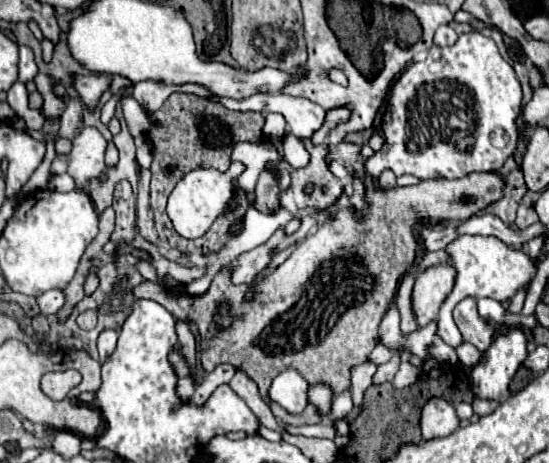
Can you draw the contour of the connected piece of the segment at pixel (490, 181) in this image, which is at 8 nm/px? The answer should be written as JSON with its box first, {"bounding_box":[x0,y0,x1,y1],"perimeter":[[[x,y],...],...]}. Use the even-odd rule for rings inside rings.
{"bounding_box":[133,173,505,425],"perimeter":[[[469,173],[461,179],[427,179],[413,187],[395,187],[391,191],[369,191],[367,199],[371,207],[367,209],[363,221],[361,217],[353,215],[349,207],[341,207],[337,217],[329,223],[321,223],[319,229],[313,235],[307,235],[299,247],[287,257],[285,263],[281,263],[273,273],[265,275],[257,283],[243,283],[233,285],[229,281],[229,273],[221,271],[207,289],[205,295],[189,297],[189,295],[171,295],[165,287],[145,281],[139,287],[133,289],[133,293],[139,299],[153,299],[167,307],[177,319],[185,321],[197,321],[199,333],[207,333],[213,317],[213,309],[217,309],[217,301],[233,301],[233,309],[241,313],[241,321],[233,325],[233,329],[213,335],[213,337],[201,337],[201,345],[207,345],[207,355],[203,355],[203,369],[211,373],[221,363],[231,363],[237,371],[243,371],[249,379],[253,379],[259,387],[259,395],[263,401],[273,409],[275,417],[281,419],[285,425],[313,425],[321,423],[321,415],[317,413],[313,403],[307,403],[303,413],[289,413],[269,397],[271,381],[285,369],[293,367],[297,369],[309,385],[325,383],[333,397],[339,393],[351,389],[351,369],[355,365],[361,365],[369,359],[371,351],[379,343],[377,327],[381,323],[381,317],[385,315],[385,305],[389,305],[393,291],[397,291],[399,279],[407,269],[413,267],[413,259],[417,253],[417,231],[419,231],[419,217],[425,217],[433,223],[441,221],[465,221],[485,209],[489,203],[495,203],[505,193],[505,181],[499,173]],[[247,293],[255,293],[253,299],[245,299]]]}

